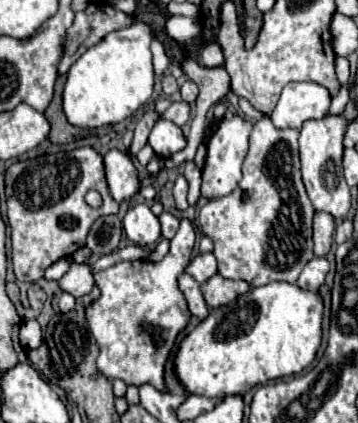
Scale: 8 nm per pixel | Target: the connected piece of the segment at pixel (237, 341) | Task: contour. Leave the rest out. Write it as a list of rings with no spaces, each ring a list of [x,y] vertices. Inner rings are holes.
[[[274,281],[254,287],[246,295],[240,295],[234,303],[212,309],[210,315],[182,341],[176,355],[176,375],[190,393],[204,397],[244,395],[252,387],[264,385],[266,381],[296,375],[314,361],[322,343],[322,309],[324,303],[318,293],[300,289],[292,283]]]

